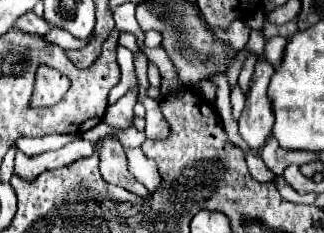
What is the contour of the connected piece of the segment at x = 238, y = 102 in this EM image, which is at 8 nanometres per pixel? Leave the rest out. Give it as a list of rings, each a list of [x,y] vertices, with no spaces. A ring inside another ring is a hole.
[[[235,86],[233,92],[231,92],[231,104],[233,104],[233,110],[231,110],[233,112],[233,120],[239,122],[239,116],[241,116],[243,106],[245,106],[245,96],[243,96],[243,92],[241,92],[239,86]]]

